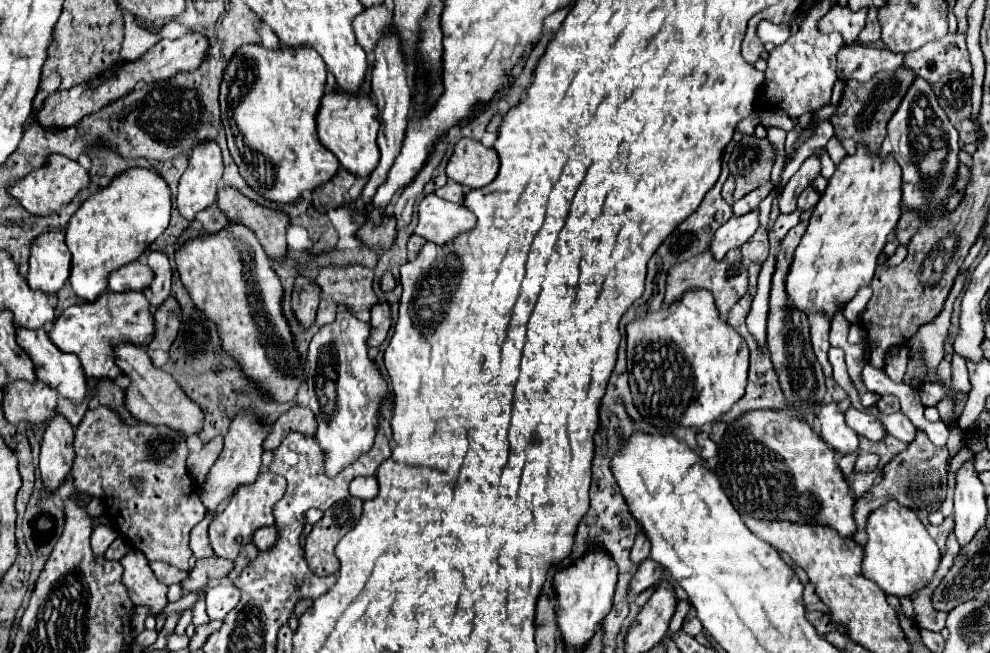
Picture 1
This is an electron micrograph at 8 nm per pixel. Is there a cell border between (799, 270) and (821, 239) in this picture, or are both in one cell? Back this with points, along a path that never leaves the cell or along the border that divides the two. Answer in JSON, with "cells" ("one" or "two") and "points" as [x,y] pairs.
{"cells":"one","points":[[809,255]]}

